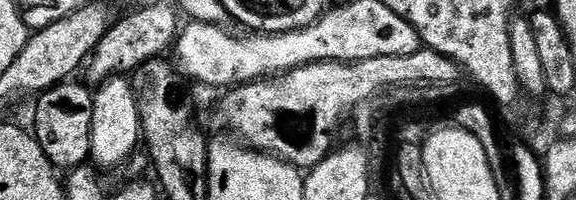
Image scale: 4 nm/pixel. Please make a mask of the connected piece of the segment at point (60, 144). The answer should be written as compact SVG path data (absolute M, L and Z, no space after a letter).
M63 83L44 92L33 102L34 126L32 132L42 148L43 155L55 170L73 171L83 168L90 161L90 127L92 121L91 94L81 84Z

